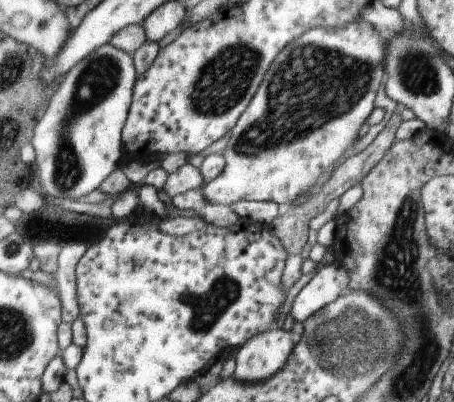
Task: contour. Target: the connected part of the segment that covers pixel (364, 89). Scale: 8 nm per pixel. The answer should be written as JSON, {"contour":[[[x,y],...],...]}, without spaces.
{"contour":[[[358,18],[336,28],[308,29],[292,40],[292,44],[283,46],[278,58],[272,62],[272,68],[268,65],[264,80],[246,112],[242,112],[231,128],[230,139],[222,154],[224,168],[214,180],[203,186],[207,201],[229,207],[240,199],[270,201],[287,207],[302,202],[318,189],[334,167],[353,152],[361,126],[375,108],[374,98],[384,84],[387,42],[374,26]]]}

